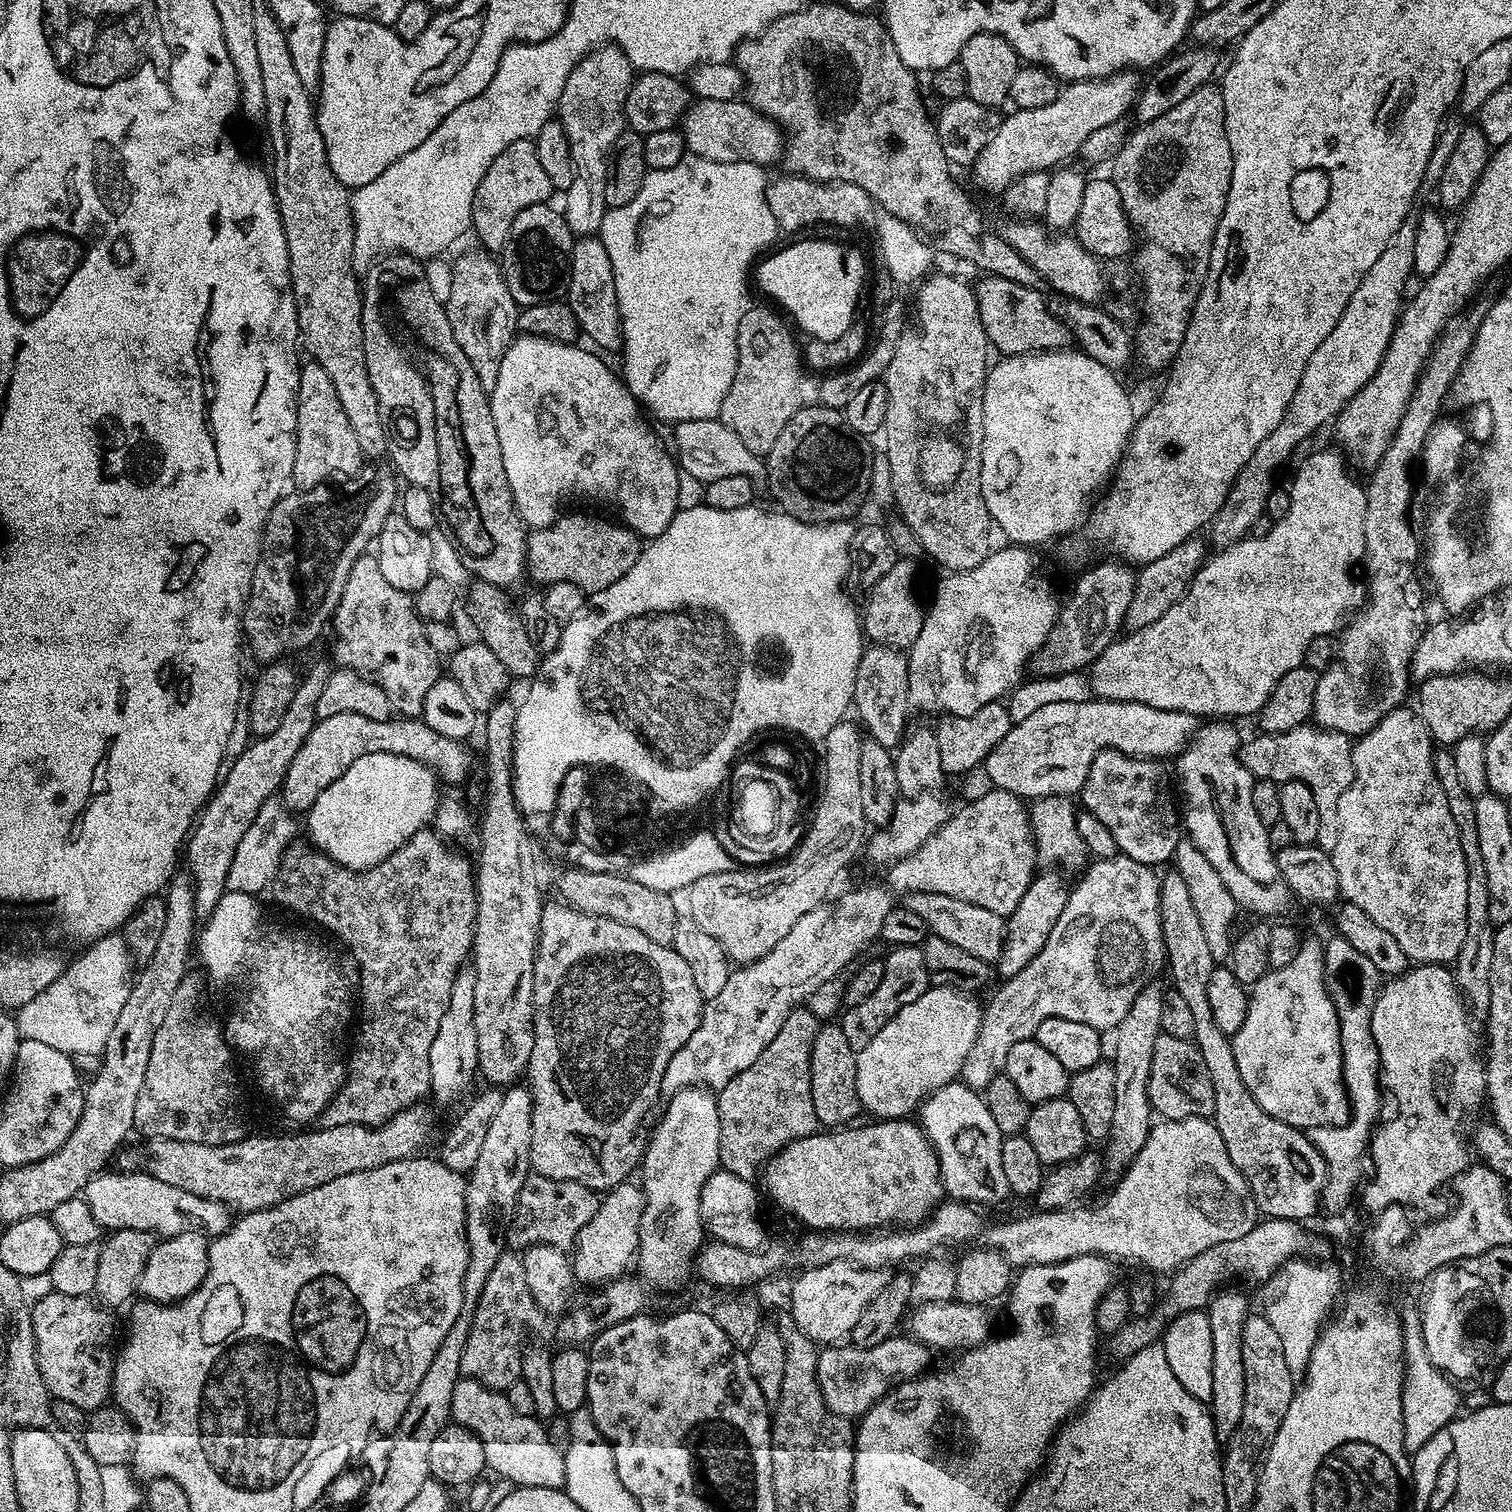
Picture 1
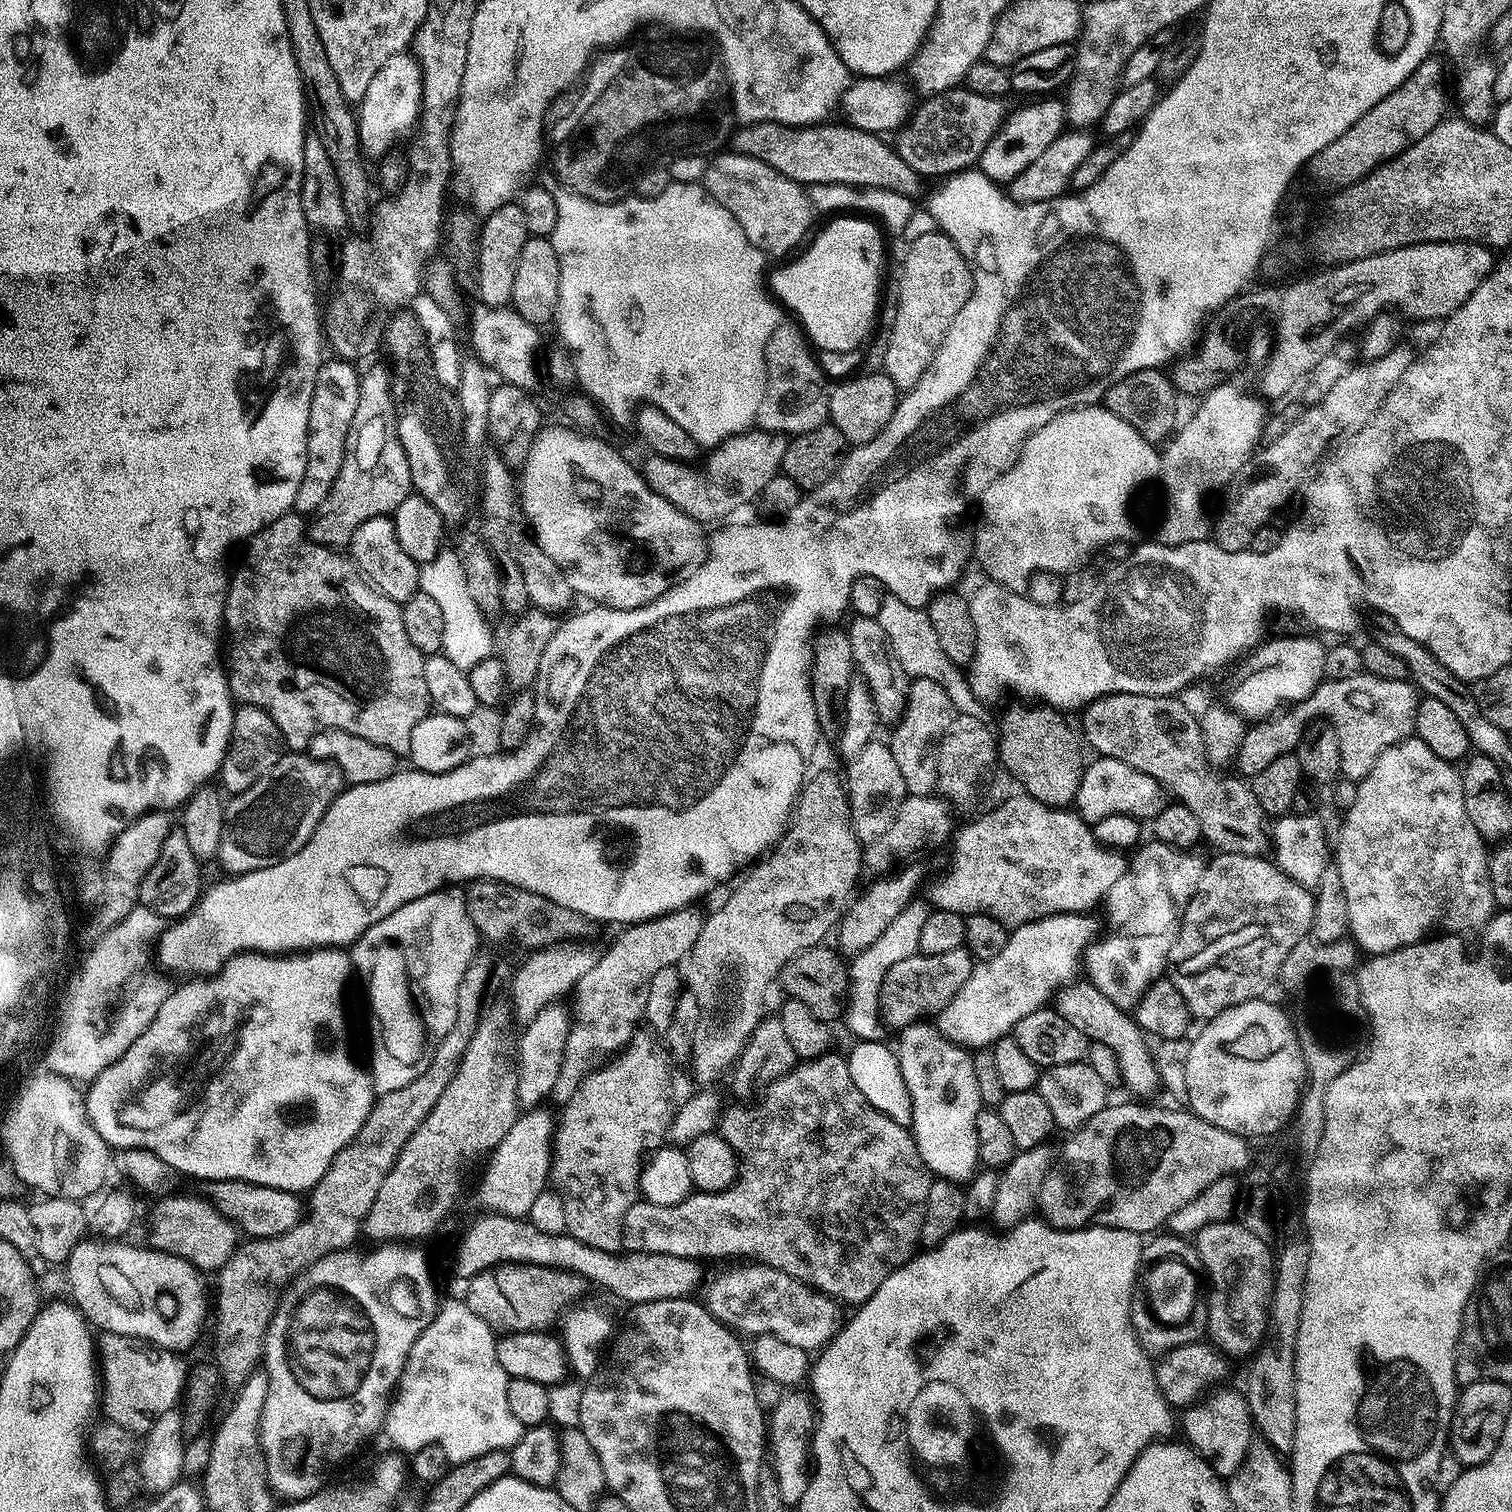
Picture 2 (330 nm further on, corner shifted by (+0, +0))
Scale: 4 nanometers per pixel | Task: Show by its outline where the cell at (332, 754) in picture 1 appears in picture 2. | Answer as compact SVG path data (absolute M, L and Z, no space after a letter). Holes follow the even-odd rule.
M307 754L281 755L280 760L274 762L274 766L270 766L270 770L266 770L266 774L262 774L262 778L254 782L254 786L250 786L250 790L237 792L227 801L224 809L222 842L218 853L221 866L228 874L239 874L269 868L290 858L290 854L306 846L310 834L314 834L318 822L322 822L326 810L345 787L346 781L340 768L332 761L315 760L313 756Z

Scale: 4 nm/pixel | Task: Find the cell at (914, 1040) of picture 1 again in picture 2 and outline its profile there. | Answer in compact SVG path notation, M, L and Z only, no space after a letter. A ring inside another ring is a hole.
M1086 914L1047 916L1035 920L1033 924L1021 924L1019 928L1011 929L1002 951L996 957L977 963L973 967L970 978L966 978L962 988L935 1017L935 1027L950 1043L959 1044L961 1048L969 1050L987 1048L1009 1035L1016 1024L1022 1022L1022 1018L1026 1018L1026 1014L1034 1014L1039 1008L1045 1007L1056 988L1077 975L1082 953L1094 934L1094 924L1089 918Z

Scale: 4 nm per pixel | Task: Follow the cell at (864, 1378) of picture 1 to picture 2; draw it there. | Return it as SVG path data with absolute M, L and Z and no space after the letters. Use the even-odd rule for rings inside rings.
M785 1391L782 1402L774 1406L766 1424L766 1434L770 1439L770 1463L776 1471L778 1488L782 1490L785 1504L795 1506L800 1503L802 1494L806 1494L810 1475L810 1453L812 1451L812 1434L818 1423L818 1412L814 1400L807 1391Z

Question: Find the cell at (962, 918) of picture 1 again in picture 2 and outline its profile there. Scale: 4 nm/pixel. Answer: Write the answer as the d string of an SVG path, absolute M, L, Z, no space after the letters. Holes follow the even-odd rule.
M1076 978L1063 986L1056 988L1054 992L1054 1010L1070 1022L1070 1026L1082 1030L1082 1034L1088 1041L1102 1046L1110 1046L1114 1050L1116 1060L1120 1066L1120 1077L1123 1087L1137 1092L1137 1097L1144 1098L1147 1092L1152 1092L1159 1082L1160 1076L1156 1073L1156 1064L1152 1061L1152 1052L1148 1049L1146 1033L1135 1019L1125 1009L1114 1006L1112 1002L1100 990L1092 985L1087 978Z

